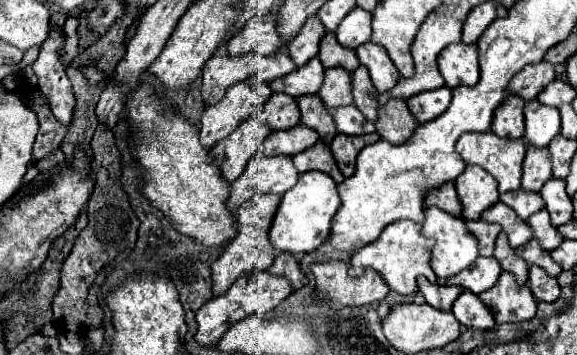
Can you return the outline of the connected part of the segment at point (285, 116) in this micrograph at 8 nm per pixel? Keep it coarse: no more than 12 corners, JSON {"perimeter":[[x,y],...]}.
{"perimeter":[[272,93],[260,113],[270,129],[300,123],[294,97]]}

